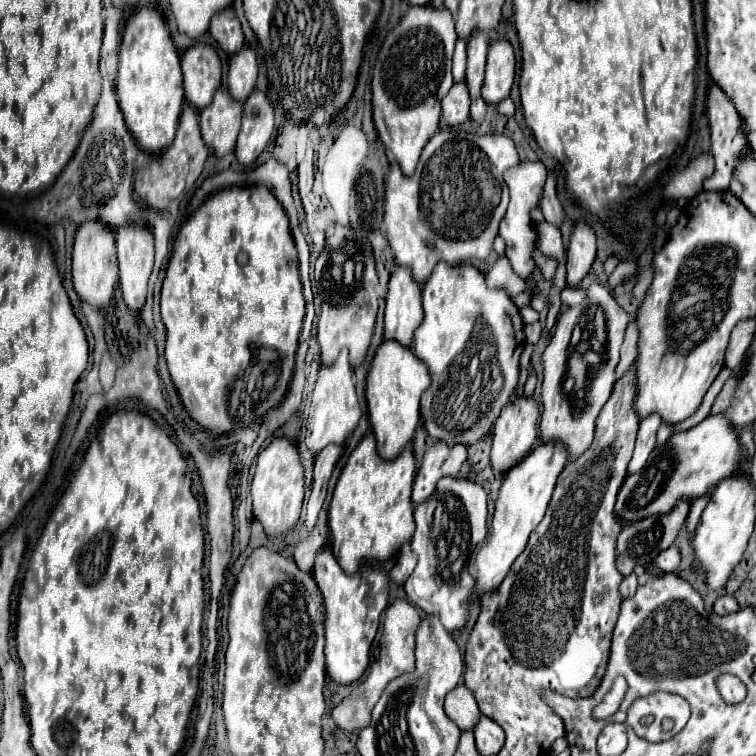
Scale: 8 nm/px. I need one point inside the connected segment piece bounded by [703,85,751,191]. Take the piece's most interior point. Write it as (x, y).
(728, 135)

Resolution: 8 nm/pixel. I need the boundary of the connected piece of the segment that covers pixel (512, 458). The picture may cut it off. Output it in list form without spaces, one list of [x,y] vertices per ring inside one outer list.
[[[519,397],[515,403],[505,405],[501,417],[493,427],[493,449],[491,449],[491,467],[495,473],[507,473],[521,459],[525,459],[537,439],[537,419],[539,405],[533,397]]]

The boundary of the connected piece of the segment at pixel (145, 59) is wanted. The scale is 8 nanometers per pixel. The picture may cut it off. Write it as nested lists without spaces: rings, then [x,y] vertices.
[[[143,9],[125,25],[119,49],[119,75],[115,81],[119,107],[125,123],[137,145],[147,153],[165,151],[177,131],[183,105],[183,73],[179,65],[179,51],[171,41],[165,19],[155,9]]]

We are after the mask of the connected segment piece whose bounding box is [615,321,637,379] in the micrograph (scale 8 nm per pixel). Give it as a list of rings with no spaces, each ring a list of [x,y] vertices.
[[[631,321],[627,327],[627,333],[625,333],[625,343],[621,347],[621,361],[615,369],[617,379],[621,379],[625,375],[625,371],[635,363],[635,357],[637,357],[637,327]]]

